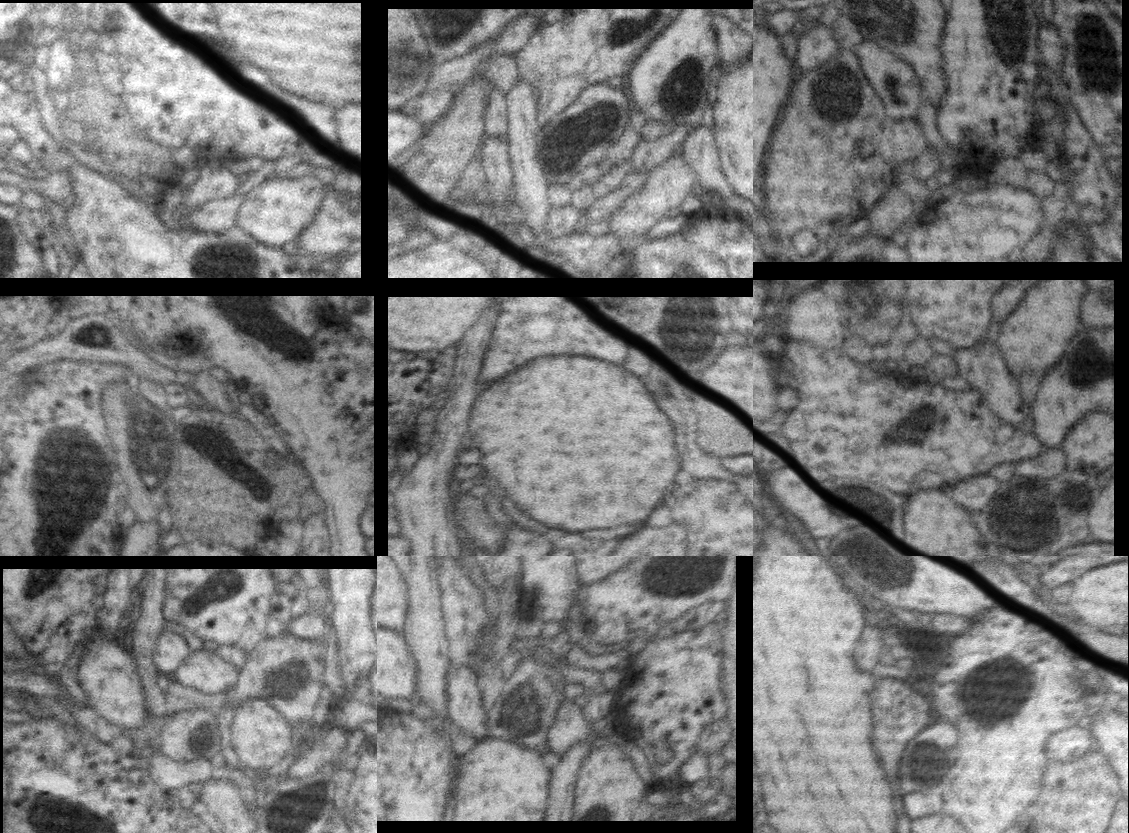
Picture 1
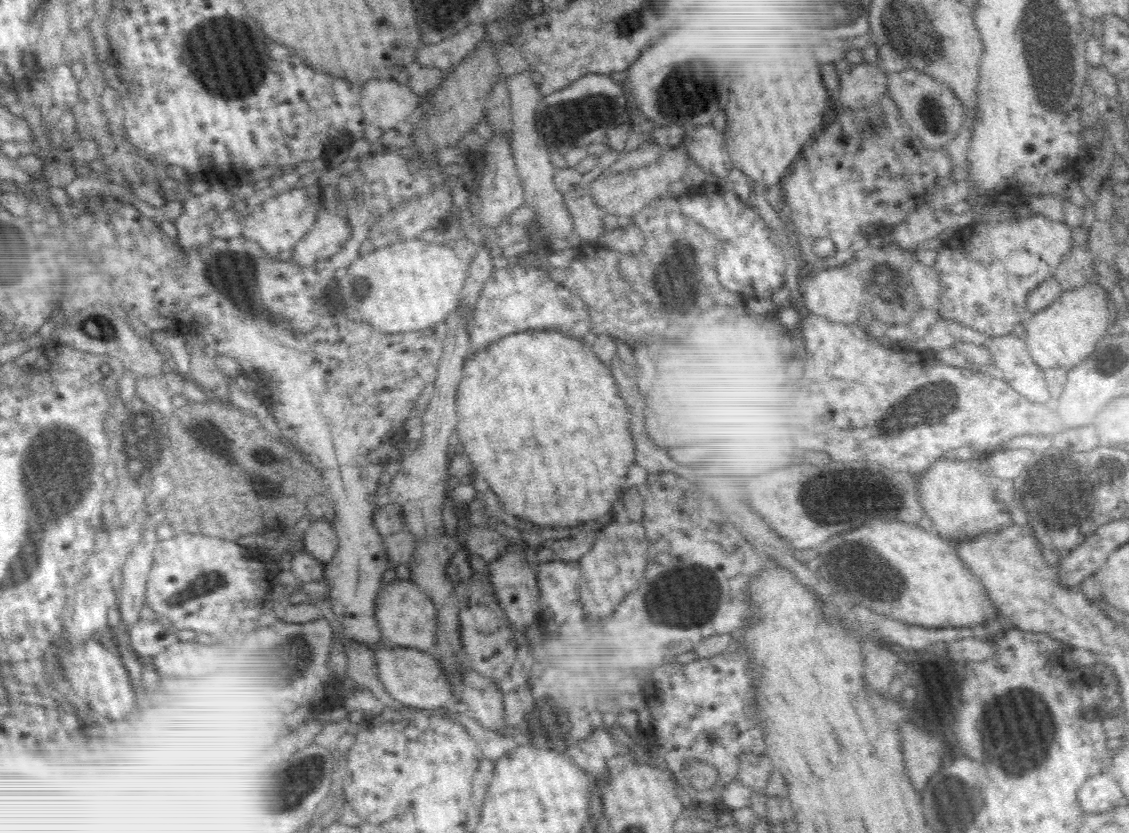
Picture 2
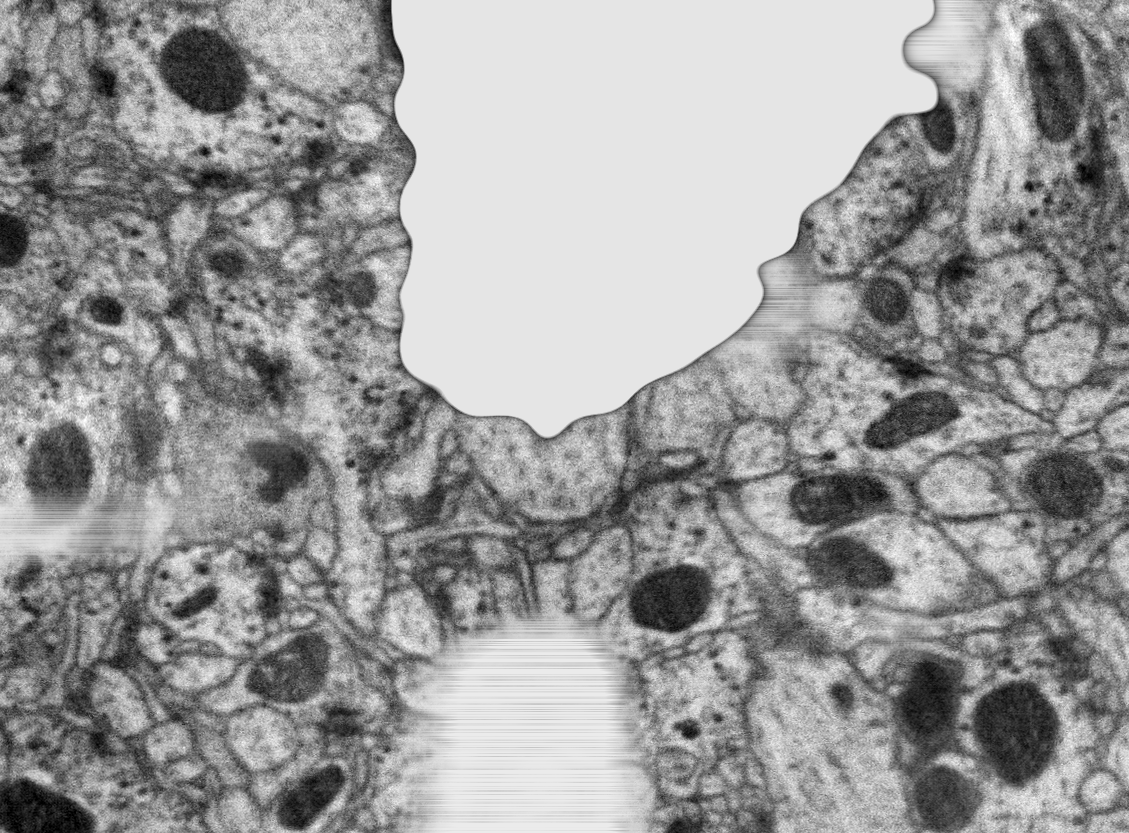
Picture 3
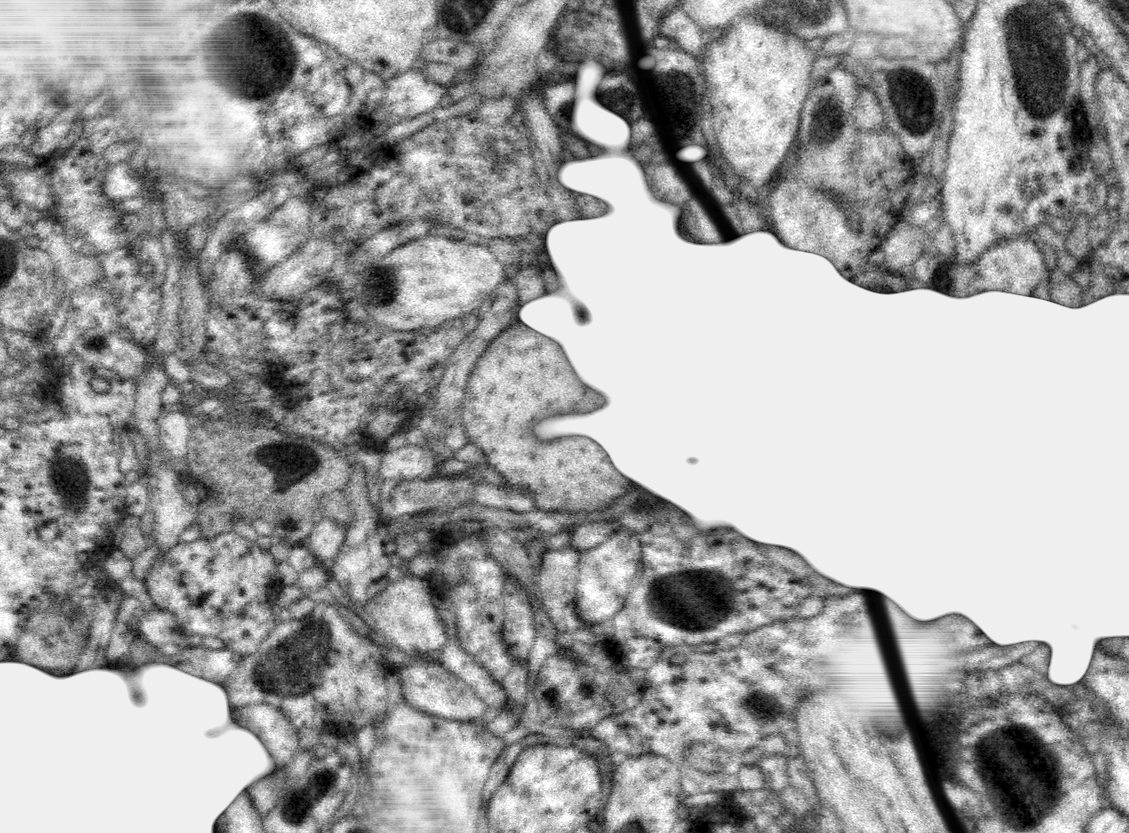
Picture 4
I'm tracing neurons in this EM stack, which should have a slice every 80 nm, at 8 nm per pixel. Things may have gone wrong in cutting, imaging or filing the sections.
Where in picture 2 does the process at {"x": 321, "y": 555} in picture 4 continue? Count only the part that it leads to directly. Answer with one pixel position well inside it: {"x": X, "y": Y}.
{"x": 321, "y": 541}

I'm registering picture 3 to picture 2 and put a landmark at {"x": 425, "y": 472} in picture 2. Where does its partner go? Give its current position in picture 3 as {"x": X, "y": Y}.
{"x": 420, "y": 468}

